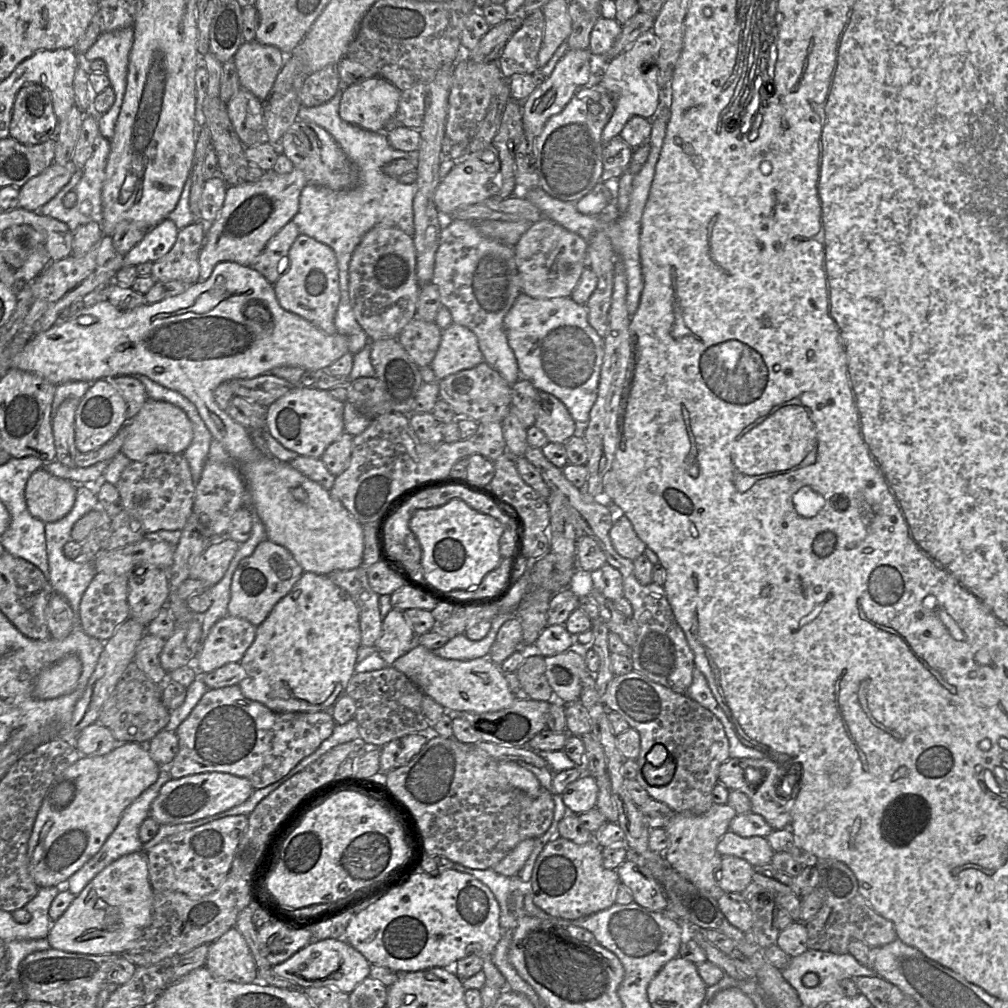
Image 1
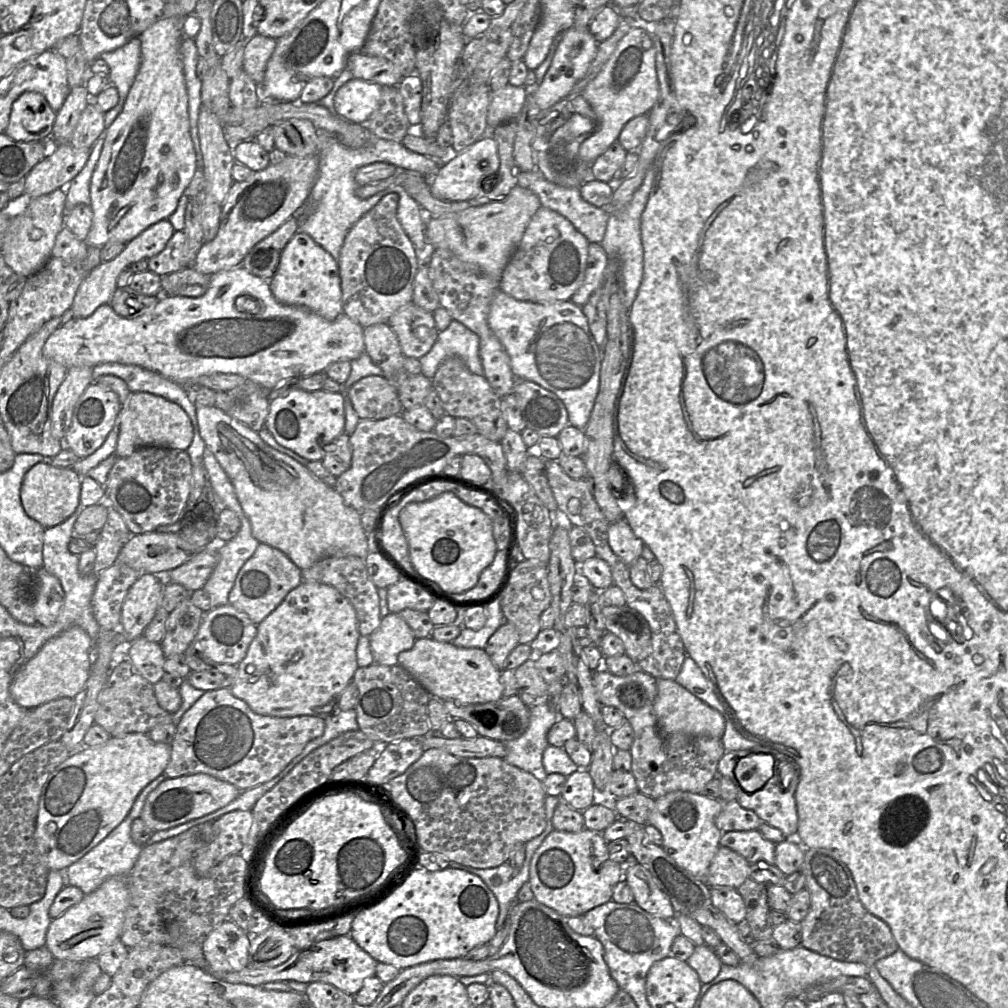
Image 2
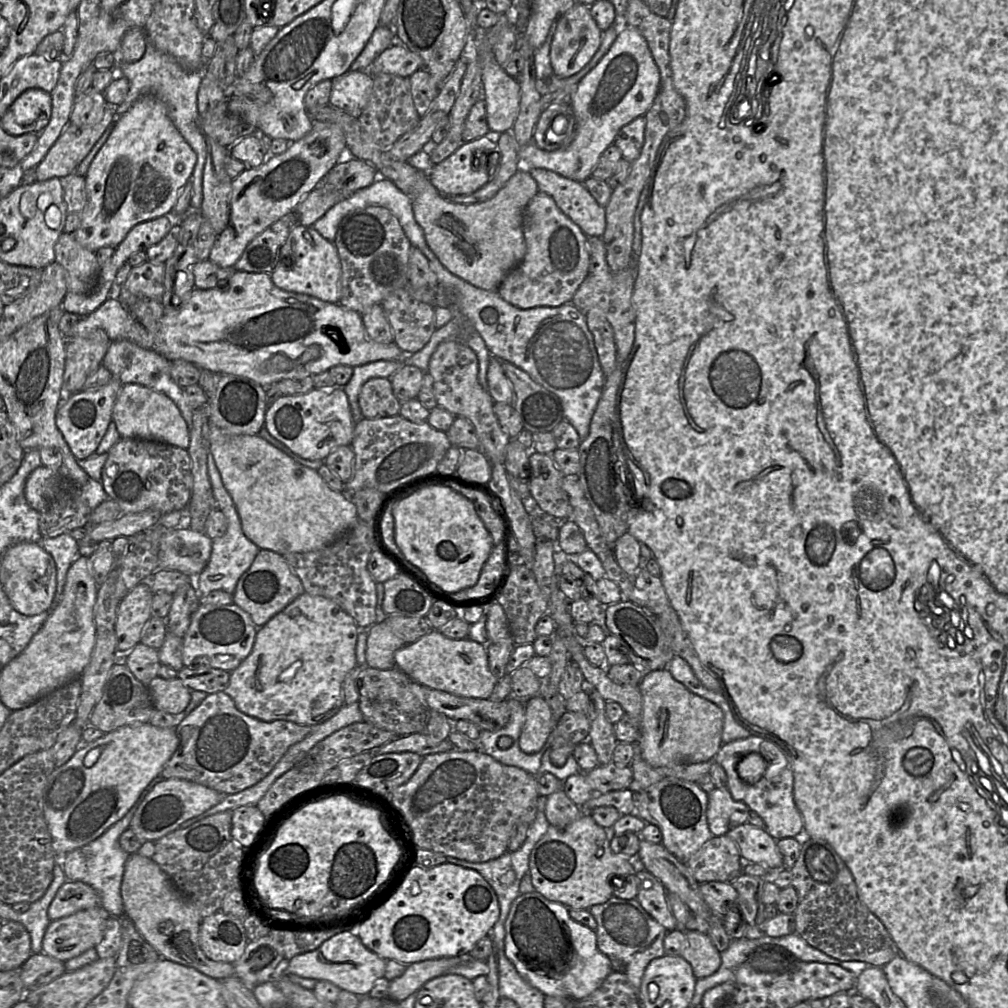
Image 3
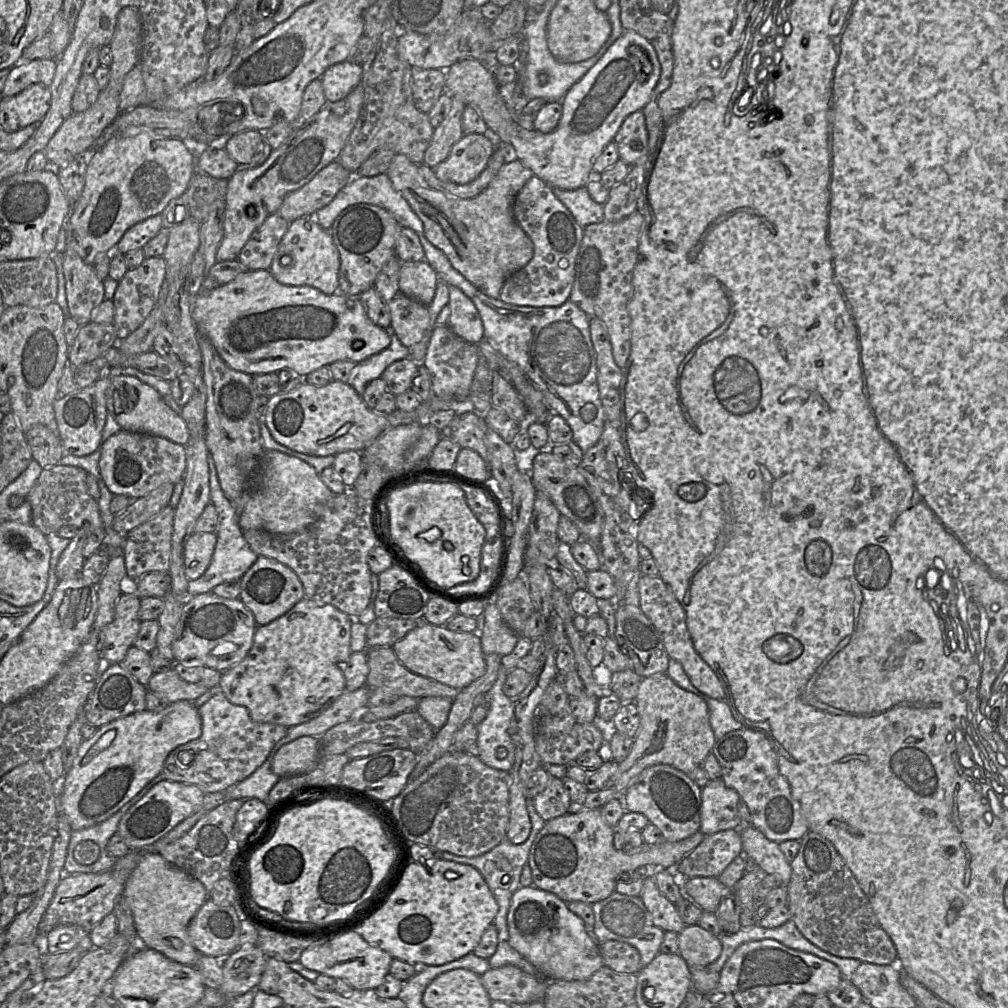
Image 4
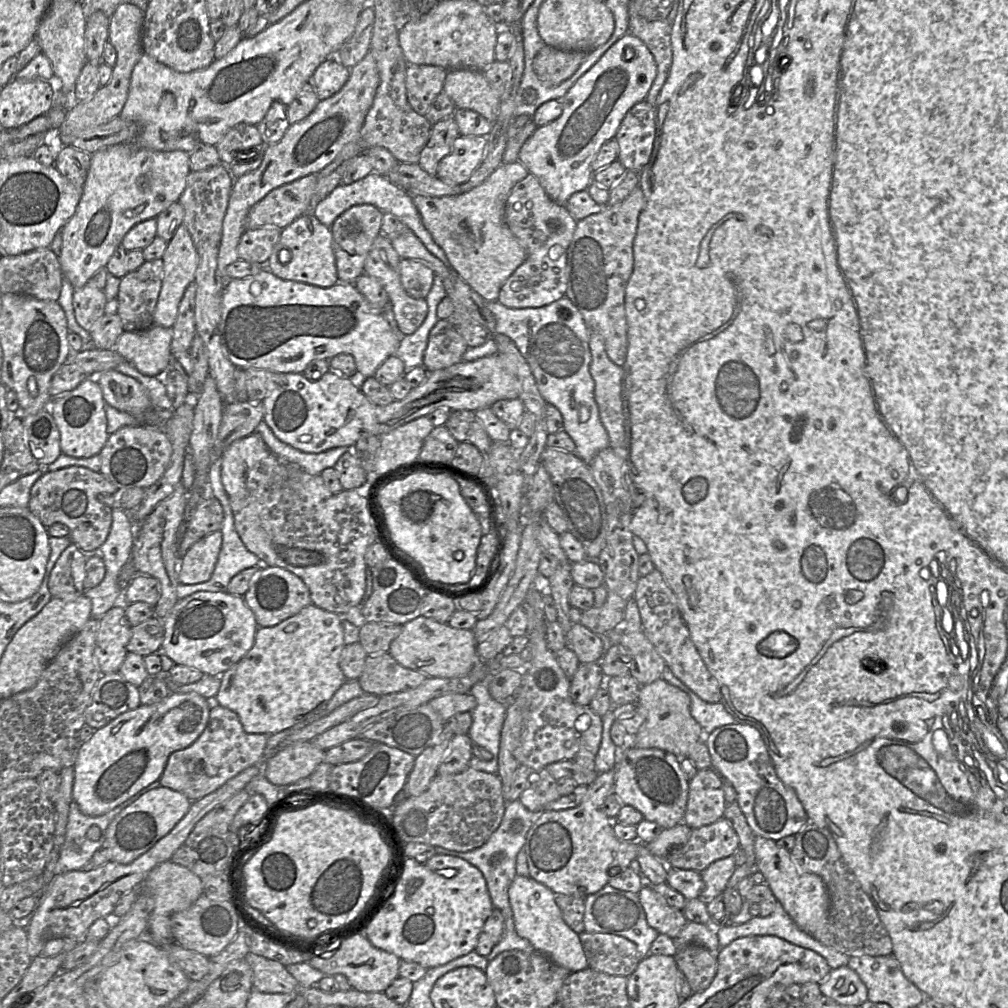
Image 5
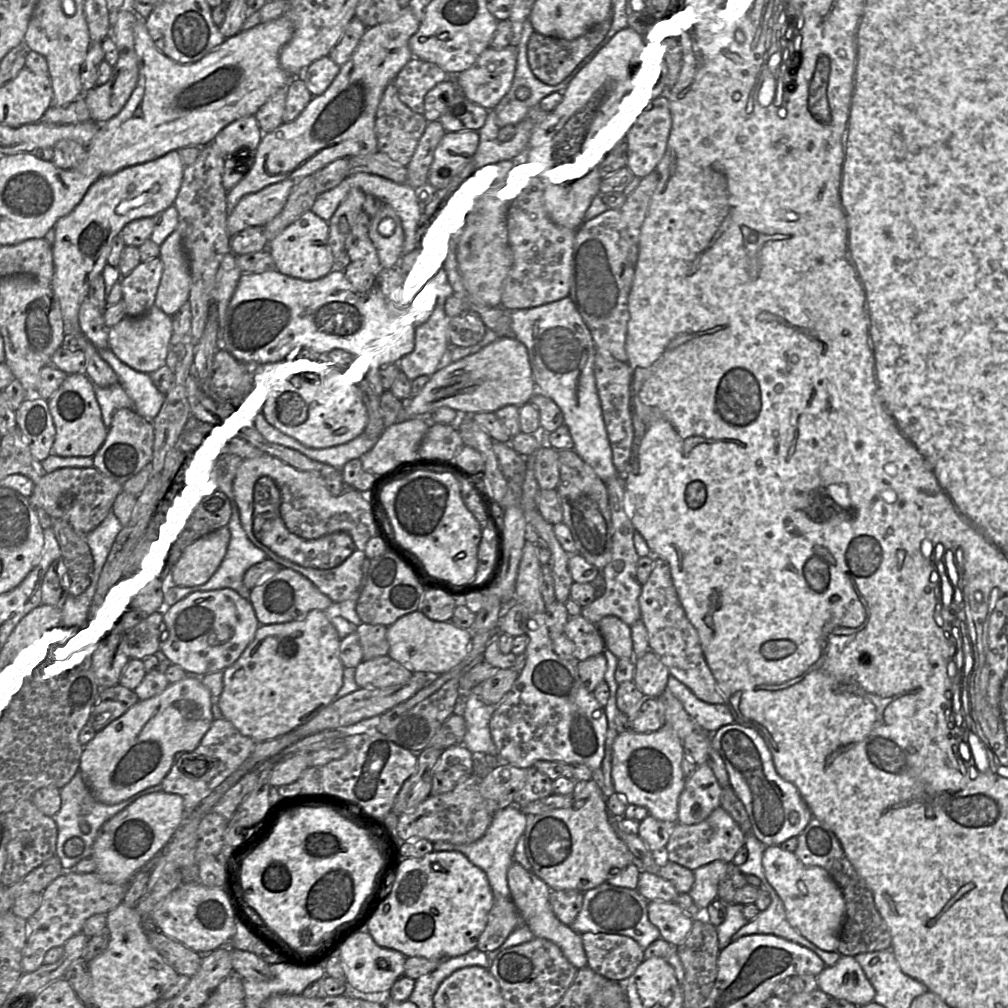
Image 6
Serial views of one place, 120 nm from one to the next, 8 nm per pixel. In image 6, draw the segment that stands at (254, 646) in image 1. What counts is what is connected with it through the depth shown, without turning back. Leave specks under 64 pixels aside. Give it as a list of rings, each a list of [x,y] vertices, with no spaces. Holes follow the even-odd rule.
[[[317,609],[310,611],[303,619],[297,619],[285,623],[260,625],[256,631],[254,639],[246,647],[240,657],[223,671],[223,690],[220,696],[214,699],[219,705],[223,718],[231,722],[243,736],[251,738],[256,743],[273,740],[309,722],[321,710],[335,700],[336,694],[343,685],[345,667],[339,658],[340,642],[341,639],[336,628],[328,619],[328,613]]]

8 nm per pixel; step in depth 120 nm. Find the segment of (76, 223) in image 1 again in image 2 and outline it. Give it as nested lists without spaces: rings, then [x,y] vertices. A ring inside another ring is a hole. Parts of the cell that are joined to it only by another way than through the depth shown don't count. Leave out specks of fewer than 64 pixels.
[[[106,129],[101,133],[90,149],[89,157],[80,172],[67,186],[65,207],[66,211],[79,204],[90,206],[90,182],[95,166],[105,141]]]

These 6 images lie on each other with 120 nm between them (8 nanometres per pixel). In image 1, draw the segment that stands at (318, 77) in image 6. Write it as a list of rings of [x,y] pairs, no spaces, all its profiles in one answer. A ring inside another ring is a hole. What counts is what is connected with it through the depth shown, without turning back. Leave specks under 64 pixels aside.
[[[373,77],[343,86],[339,116],[347,123],[372,132],[384,132],[397,118],[400,91],[390,82]]]

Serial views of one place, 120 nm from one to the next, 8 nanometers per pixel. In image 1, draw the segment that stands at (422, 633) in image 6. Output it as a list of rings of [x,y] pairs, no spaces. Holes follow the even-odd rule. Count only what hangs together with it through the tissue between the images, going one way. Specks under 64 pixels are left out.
[[[416,644],[396,659],[392,667],[405,674],[424,695],[432,697],[448,712],[495,712],[511,706],[516,699],[500,665],[492,662],[489,657],[465,661],[445,659]]]

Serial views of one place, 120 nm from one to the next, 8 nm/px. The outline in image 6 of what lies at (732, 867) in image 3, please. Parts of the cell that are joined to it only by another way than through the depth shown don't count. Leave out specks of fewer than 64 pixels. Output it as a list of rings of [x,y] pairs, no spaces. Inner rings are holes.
[[[719,806],[701,823],[684,825],[676,822],[662,858],[692,871],[716,860],[731,864],[737,852],[745,846],[745,839],[746,834],[738,823]]]

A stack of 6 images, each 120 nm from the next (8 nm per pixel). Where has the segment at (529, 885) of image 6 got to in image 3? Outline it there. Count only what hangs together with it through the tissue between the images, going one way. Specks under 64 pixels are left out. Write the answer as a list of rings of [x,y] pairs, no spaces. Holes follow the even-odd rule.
[[[537,891],[518,895],[505,921],[505,954],[519,974],[545,996],[584,999],[601,986],[613,966],[598,949],[596,932],[574,921],[569,912],[562,903],[550,901]]]

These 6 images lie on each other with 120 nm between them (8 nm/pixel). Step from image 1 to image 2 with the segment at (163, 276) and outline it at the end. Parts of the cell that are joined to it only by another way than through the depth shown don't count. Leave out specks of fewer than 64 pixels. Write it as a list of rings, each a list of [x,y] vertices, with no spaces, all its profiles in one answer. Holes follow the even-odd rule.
[[[175,230],[165,248],[148,259],[148,270],[162,277],[181,271],[192,264],[192,252],[186,234],[183,230]]]

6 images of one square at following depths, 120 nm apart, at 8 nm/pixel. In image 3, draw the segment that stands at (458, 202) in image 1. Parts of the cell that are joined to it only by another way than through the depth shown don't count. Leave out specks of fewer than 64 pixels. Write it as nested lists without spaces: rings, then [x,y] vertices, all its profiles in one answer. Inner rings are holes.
[[[489,130],[483,137],[462,143],[448,158],[434,165],[428,173],[429,180],[431,184],[446,197],[472,194],[489,181],[488,159],[495,151],[499,151],[496,136]],[[478,150],[483,152],[476,154],[476,157],[479,157],[479,161],[475,158],[475,152]]]

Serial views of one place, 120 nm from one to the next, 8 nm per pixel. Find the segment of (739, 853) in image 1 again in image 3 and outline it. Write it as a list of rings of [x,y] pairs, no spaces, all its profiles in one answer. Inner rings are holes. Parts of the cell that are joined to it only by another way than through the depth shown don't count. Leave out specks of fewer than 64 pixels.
[[[748,822],[726,833],[736,843],[744,863],[760,863],[770,871],[783,867],[783,856],[775,840],[765,829]]]

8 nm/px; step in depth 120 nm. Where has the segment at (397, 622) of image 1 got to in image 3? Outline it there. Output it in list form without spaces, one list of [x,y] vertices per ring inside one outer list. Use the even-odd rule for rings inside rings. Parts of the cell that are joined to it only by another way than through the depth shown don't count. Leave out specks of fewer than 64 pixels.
[[[374,623],[368,629],[366,663],[368,667],[388,670],[395,667],[394,653],[405,645],[386,623]]]

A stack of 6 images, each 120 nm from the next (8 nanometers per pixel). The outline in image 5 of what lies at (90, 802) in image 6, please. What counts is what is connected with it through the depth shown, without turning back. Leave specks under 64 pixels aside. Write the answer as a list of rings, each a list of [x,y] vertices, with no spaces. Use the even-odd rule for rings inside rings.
[[[155,781],[114,809],[99,816],[88,816],[82,813],[77,803],[72,801],[69,806],[65,841],[60,849],[56,865],[56,875],[80,870],[87,866],[93,854],[103,846],[107,827],[113,819],[143,794],[160,786],[160,782]],[[91,826],[97,826],[100,829],[100,839],[92,841],[86,837],[87,831]]]

